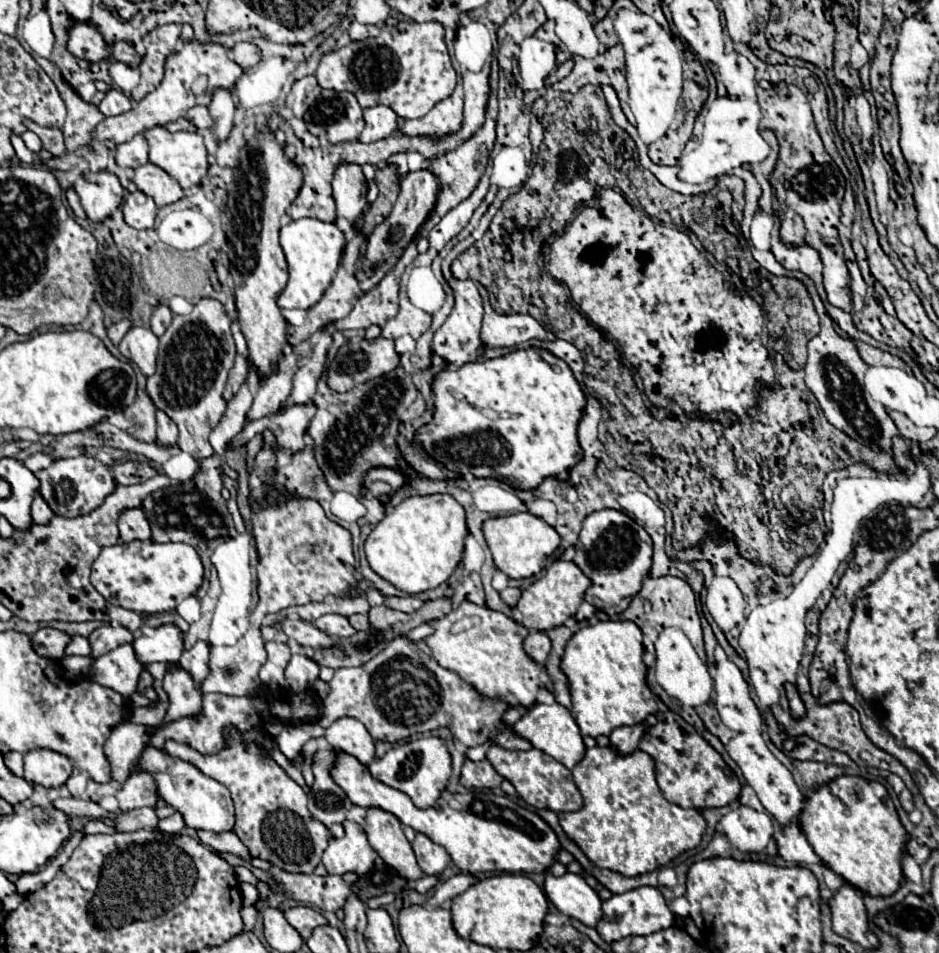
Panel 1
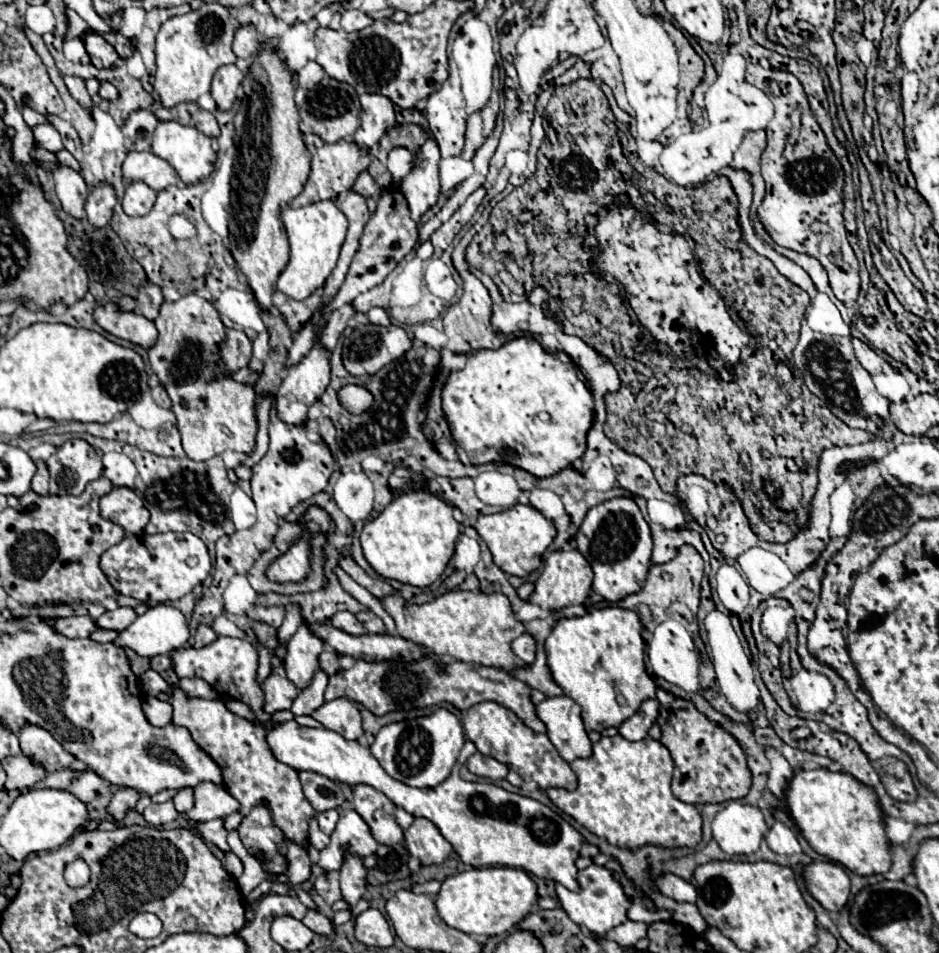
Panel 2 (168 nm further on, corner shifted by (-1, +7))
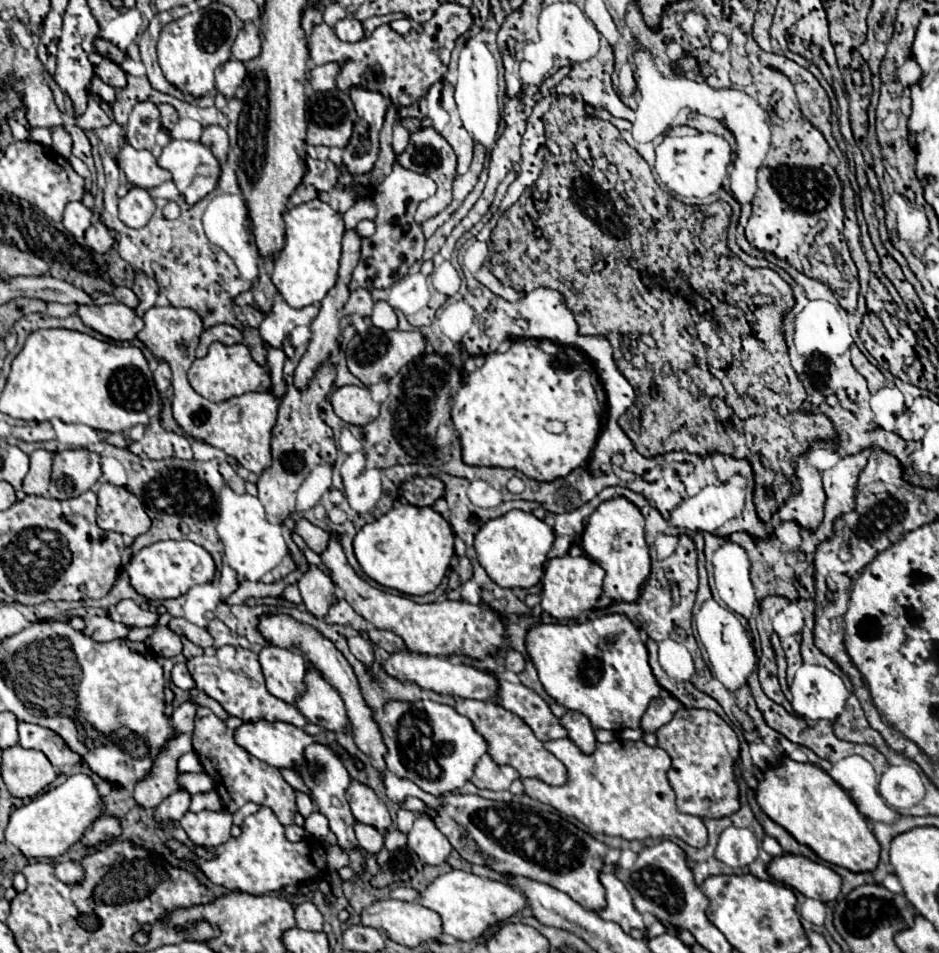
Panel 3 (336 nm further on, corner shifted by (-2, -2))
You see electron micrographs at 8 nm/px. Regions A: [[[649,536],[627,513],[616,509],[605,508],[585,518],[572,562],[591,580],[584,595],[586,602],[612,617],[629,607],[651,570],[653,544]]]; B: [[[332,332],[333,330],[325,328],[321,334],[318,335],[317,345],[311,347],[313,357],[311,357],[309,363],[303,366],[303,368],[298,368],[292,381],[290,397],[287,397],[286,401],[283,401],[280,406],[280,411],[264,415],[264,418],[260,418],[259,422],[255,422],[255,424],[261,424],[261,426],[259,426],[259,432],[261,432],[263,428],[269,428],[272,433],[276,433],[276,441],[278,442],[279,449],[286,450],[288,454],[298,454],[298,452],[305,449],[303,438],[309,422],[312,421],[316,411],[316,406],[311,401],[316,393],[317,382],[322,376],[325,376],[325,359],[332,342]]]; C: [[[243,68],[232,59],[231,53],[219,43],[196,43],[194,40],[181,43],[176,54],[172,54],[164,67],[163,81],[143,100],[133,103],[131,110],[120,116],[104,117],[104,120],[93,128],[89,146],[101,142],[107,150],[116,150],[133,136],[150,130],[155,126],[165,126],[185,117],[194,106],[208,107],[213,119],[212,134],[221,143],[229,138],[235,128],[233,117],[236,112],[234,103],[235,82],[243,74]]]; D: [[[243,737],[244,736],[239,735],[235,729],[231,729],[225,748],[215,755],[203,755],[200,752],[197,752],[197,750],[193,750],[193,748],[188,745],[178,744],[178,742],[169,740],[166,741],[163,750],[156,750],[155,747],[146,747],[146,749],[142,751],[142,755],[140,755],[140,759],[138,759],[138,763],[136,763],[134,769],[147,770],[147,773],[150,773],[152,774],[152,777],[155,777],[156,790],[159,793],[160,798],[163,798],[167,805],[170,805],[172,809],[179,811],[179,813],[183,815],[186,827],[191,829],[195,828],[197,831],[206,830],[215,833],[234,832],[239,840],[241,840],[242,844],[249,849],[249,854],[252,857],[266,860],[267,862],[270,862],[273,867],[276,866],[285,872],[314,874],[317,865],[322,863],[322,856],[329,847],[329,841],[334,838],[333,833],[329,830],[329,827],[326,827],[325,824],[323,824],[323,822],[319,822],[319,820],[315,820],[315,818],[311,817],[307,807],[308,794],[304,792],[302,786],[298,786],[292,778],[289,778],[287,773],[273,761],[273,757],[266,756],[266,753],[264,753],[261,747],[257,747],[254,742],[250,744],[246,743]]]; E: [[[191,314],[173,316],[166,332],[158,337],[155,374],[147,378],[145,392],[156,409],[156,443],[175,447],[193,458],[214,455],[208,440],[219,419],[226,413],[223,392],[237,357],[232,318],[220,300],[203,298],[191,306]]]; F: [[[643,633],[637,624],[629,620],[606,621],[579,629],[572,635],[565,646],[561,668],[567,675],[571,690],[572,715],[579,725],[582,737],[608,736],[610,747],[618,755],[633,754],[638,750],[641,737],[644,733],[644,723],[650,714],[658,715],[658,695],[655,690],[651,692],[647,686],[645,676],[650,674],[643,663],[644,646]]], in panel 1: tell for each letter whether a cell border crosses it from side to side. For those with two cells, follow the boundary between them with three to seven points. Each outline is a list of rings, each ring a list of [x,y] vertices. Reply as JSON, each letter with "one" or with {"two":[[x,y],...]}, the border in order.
{"A":"one","B":{"two":[[310,402],[285,406],[280,410]]},"C":{"two":[[232,92],[229,89],[220,87],[211,95],[208,107]]},"D":{"two":[[163,749],[173,757],[189,761],[226,787],[233,802],[234,831]]},"E":{"two":[[156,409],[160,409],[176,425],[178,444]]},"F":{"two":[[642,724],[639,722],[633,725],[615,727],[609,736]]}}

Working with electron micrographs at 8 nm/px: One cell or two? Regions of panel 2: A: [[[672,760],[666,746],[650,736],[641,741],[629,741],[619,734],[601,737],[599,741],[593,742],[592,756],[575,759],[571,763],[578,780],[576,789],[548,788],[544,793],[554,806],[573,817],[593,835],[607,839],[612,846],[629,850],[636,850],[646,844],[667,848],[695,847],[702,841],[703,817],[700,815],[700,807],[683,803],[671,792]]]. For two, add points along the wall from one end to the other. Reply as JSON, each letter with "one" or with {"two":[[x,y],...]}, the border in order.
{"A":"one"}

